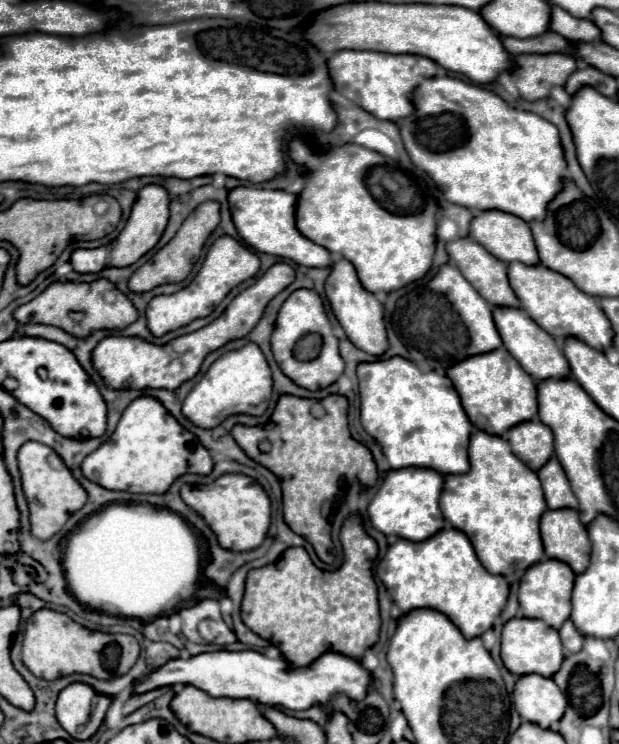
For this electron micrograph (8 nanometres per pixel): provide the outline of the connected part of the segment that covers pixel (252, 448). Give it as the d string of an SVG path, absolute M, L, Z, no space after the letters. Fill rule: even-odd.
M282 396L276 404L272 420L264 426L246 428L234 426L232 436L238 446L258 464L276 474L282 486L282 504L284 504L284 520L292 532L304 536L308 526L320 520L320 510L326 500L332 496L340 496L346 492L348 484L362 476L362 458L364 458L364 488L372 488L376 484L378 472L372 454L368 448L352 440L348 432L348 400L344 396L328 396L324 400L306 400L296 396ZM312 404L322 404L324 414L314 418ZM266 438L272 444L270 454L262 454L258 450L258 442Z

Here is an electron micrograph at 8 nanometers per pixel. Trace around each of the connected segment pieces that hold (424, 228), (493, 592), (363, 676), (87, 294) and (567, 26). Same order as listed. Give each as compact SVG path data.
M298 138L290 140L288 150L290 158L308 172L306 188L302 188L296 200L296 228L308 240L352 262L360 284L368 292L398 290L430 270L436 242L437 205L426 203L424 212L412 216L392 216L392 212L384 210L364 184L366 172L384 162L382 154L358 144L342 144L338 152L318 154Z
M452 526L442 528L436 536L422 542L402 538L396 540L394 546L388 548L386 556L378 562L376 576L392 594L402 614L410 612L412 608L438 610L446 614L466 638L480 636L492 628L492 622L506 606L510 592L506 578L490 574L476 558L468 536Z
M220 650L220 652L198 654L188 660L180 660L180 658L170 660L162 668L150 672L142 682L138 682L134 692L140 694L160 686L190 684L216 698L224 698L224 696L250 698L266 706L282 706L288 710L308 710L314 704L328 704L338 694L346 694L350 700L360 702L368 694L370 680L372 680L370 670L366 670L360 662L336 652L328 652L320 656L306 668L290 668L284 658L270 660L254 650L244 650L244 652Z
M96 280L92 284L80 282L54 282L40 296L14 310L14 318L20 324L48 324L56 326L74 338L88 338L96 330L124 330L136 322L138 312L132 302L116 290L108 280Z
M552 6L552 30L564 36L566 40L582 40L582 42L592 42L600 38L600 30L592 24L592 20L584 18L574 18L560 6Z

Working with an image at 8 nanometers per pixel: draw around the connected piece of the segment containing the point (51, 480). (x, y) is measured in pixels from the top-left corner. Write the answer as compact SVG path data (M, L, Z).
M26 442L18 450L18 470L22 478L22 490L28 502L28 512L30 512L30 530L40 540L52 538L64 526L68 516L80 510L88 498L86 490L76 482L76 478L62 464L62 460L56 456L56 464L54 464L50 456L56 456L54 450L40 442Z

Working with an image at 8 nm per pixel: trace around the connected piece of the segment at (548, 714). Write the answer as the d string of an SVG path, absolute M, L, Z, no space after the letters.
M524 674L514 686L514 706L524 720L536 722L540 728L550 728L550 724L564 716L568 698L552 678Z

